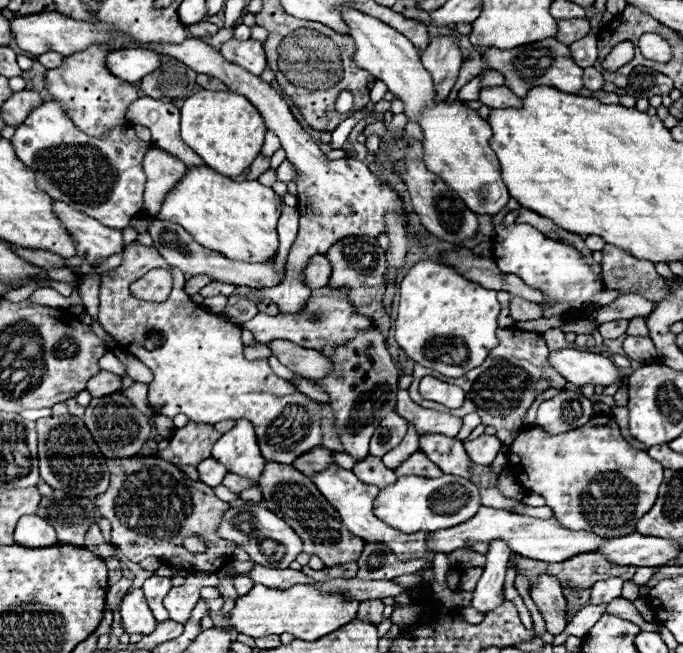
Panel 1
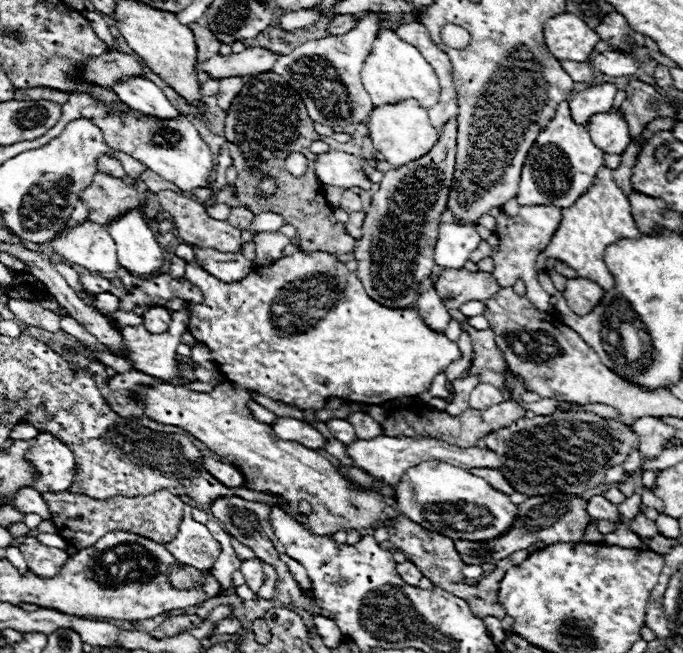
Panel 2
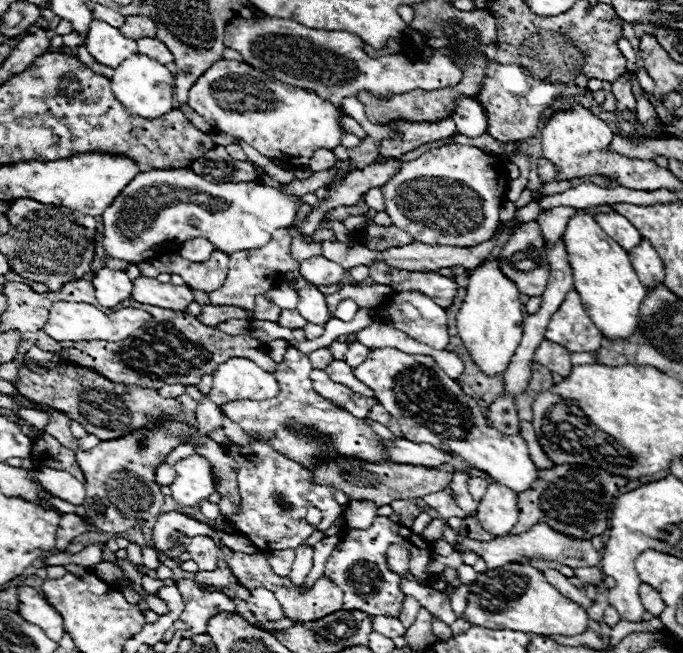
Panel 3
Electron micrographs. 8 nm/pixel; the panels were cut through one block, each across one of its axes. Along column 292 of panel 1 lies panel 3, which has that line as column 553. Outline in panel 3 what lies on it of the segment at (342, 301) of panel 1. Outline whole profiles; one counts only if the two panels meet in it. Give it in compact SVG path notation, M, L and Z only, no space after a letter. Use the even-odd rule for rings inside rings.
M574 290L568 292L558 312L554 312L554 316L550 318L544 338L564 344L570 352L592 352L594 356L598 356L598 348L602 342L600 330L586 314L580 296Z

